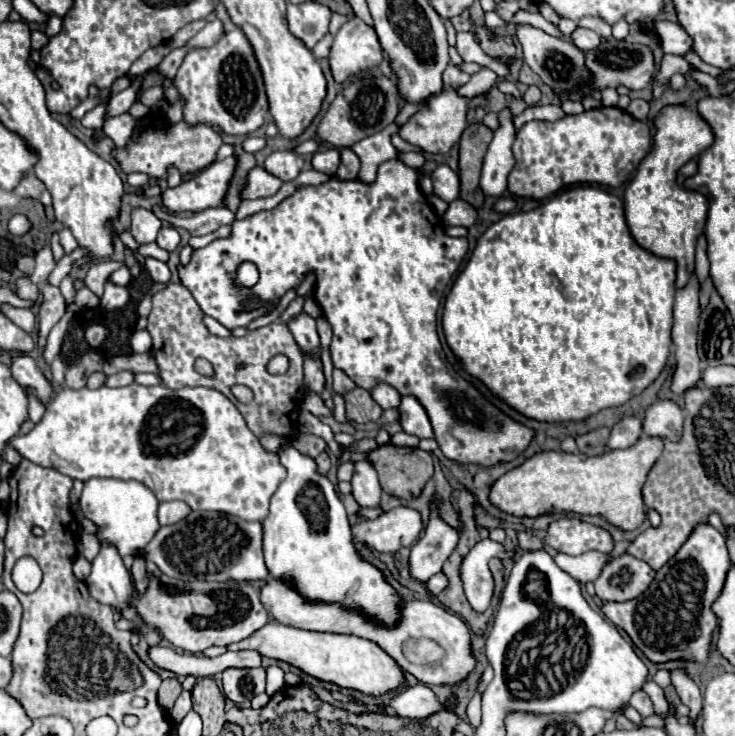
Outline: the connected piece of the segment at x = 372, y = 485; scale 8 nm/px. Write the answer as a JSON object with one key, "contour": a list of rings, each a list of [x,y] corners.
{"contour":[[[368,460],[354,462],[352,476],[352,496],[360,506],[378,506],[380,504],[380,484],[374,466]]]}

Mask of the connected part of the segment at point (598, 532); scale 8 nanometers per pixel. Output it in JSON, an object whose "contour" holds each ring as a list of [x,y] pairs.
{"contour":[[[560,518],[554,520],[544,536],[544,544],[564,554],[584,554],[588,550],[612,552],[614,540],[608,530],[582,522],[578,518]]]}

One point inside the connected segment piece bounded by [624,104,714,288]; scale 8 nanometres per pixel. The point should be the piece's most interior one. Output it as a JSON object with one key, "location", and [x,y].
{"location":[665,218]}

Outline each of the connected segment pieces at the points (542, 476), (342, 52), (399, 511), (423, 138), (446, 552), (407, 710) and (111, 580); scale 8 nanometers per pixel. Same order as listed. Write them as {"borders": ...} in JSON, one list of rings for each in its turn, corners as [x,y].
{"borders":[[[[640,436],[630,448],[610,450],[598,456],[540,452],[498,478],[490,490],[490,502],[514,516],[536,518],[552,512],[600,514],[614,526],[636,530],[646,520],[642,486],[660,454],[662,438],[652,436]]],[[[352,16],[334,36],[330,50],[330,70],[336,82],[344,82],[358,70],[376,68],[382,62],[382,46],[372,26]]],[[[408,506],[394,508],[374,520],[360,520],[352,528],[352,542],[366,544],[378,552],[396,552],[412,546],[422,532],[422,522],[416,510]]],[[[444,90],[442,96],[436,96],[434,100],[430,100],[430,108],[422,108],[422,112],[416,112],[402,128],[400,128],[400,136],[414,144],[414,146],[420,146],[424,152],[430,152],[430,154],[444,154],[448,152],[462,136],[464,128],[466,128],[466,112],[470,108],[478,108],[482,106],[484,102],[488,100],[488,92],[482,92],[474,98],[466,98],[466,96],[460,96],[456,90]]],[[[432,512],[424,536],[412,546],[408,558],[410,576],[418,582],[428,582],[442,570],[442,564],[458,544],[458,532],[440,520],[438,512]]],[[[426,684],[398,688],[398,692],[394,692],[394,696],[390,698],[388,706],[396,710],[398,716],[412,720],[422,720],[442,710],[442,704],[438,702],[436,694]]],[[[100,542],[100,552],[92,562],[92,574],[86,580],[90,594],[100,604],[122,608],[122,616],[138,620],[132,604],[126,604],[132,594],[132,576],[124,568],[116,546]]]]}

